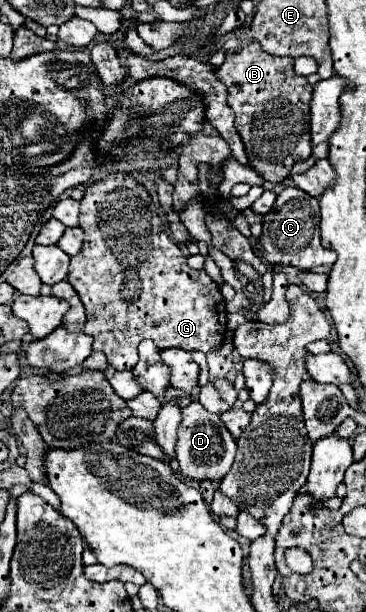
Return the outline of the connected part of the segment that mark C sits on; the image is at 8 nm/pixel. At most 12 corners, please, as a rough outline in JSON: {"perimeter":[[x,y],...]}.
{"perimeter":[[278,193],[256,249],[270,265],[332,265],[318,199]]}

